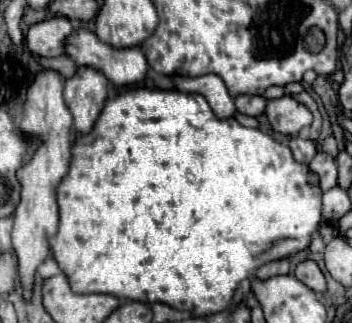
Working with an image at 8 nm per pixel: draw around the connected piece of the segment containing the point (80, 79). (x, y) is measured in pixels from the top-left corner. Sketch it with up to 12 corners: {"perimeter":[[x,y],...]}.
{"perimeter":[[79,67],[63,99],[75,133],[89,133],[107,101],[107,77]]}

